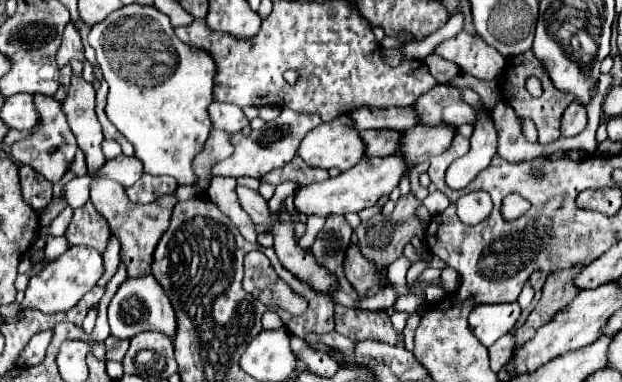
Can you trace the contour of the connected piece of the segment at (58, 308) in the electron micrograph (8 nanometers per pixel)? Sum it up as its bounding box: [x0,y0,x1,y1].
[22,246,104,314]

